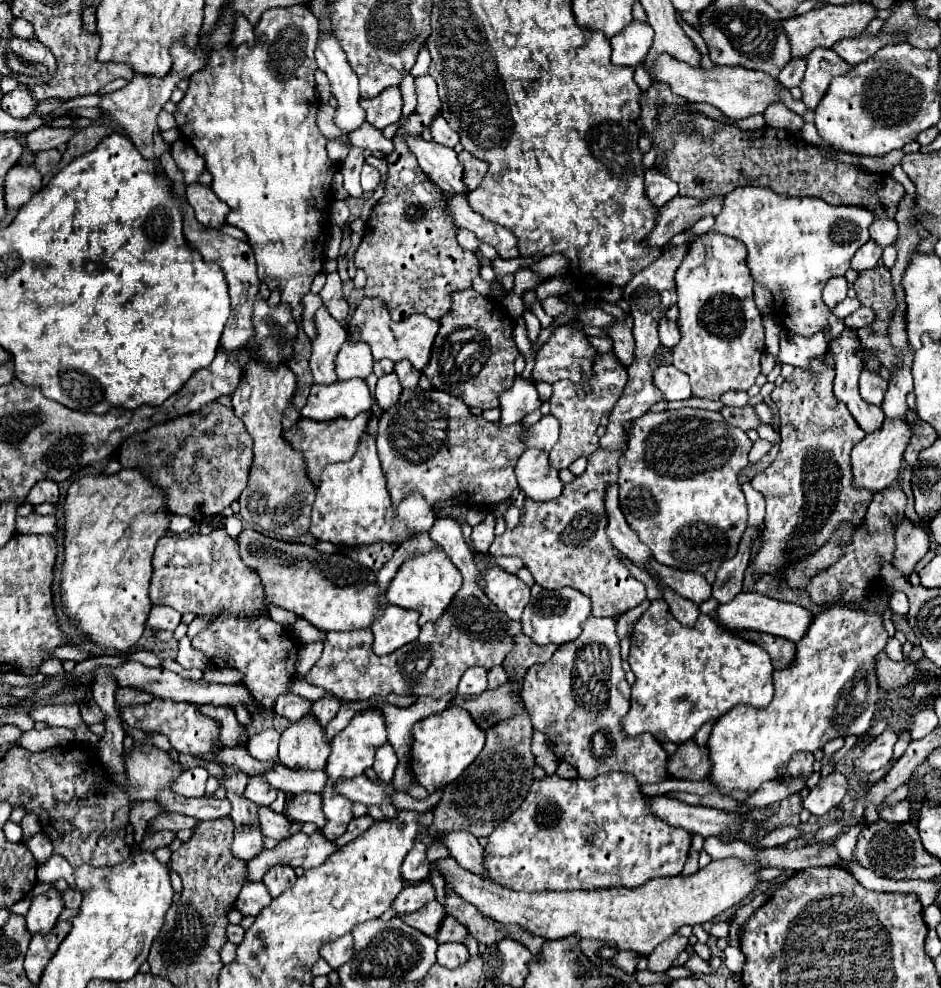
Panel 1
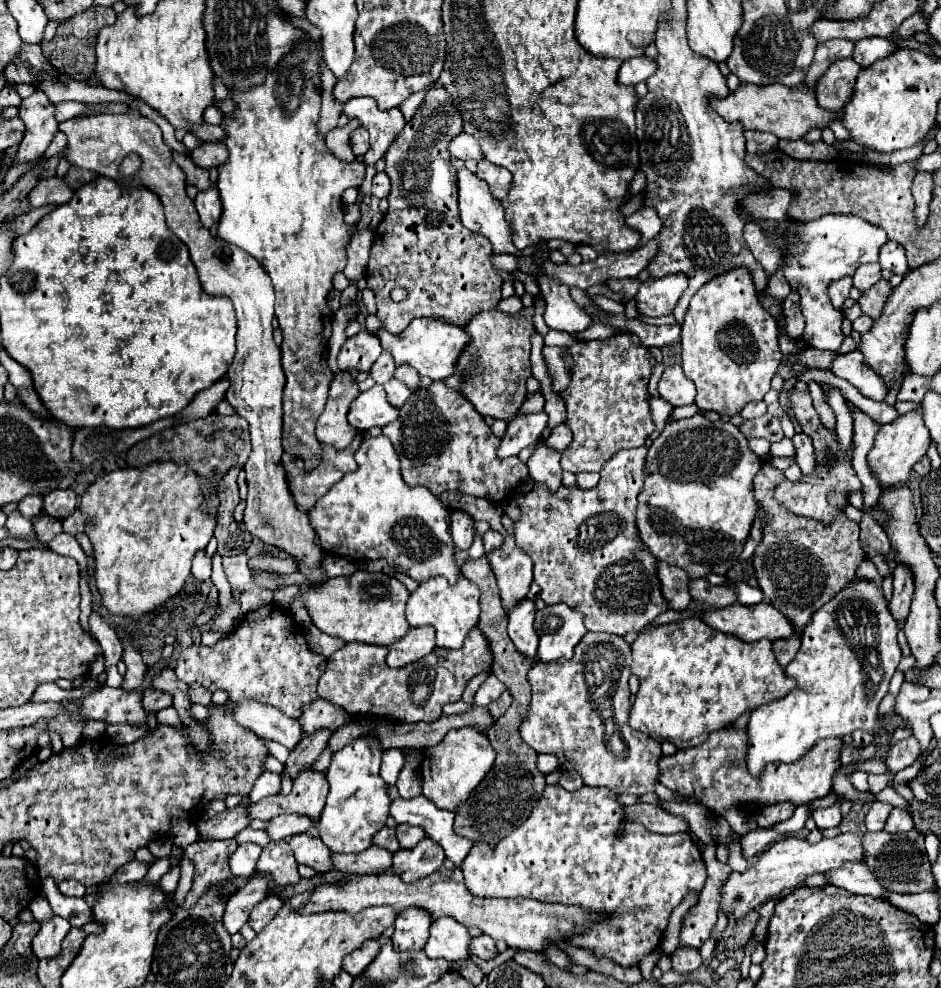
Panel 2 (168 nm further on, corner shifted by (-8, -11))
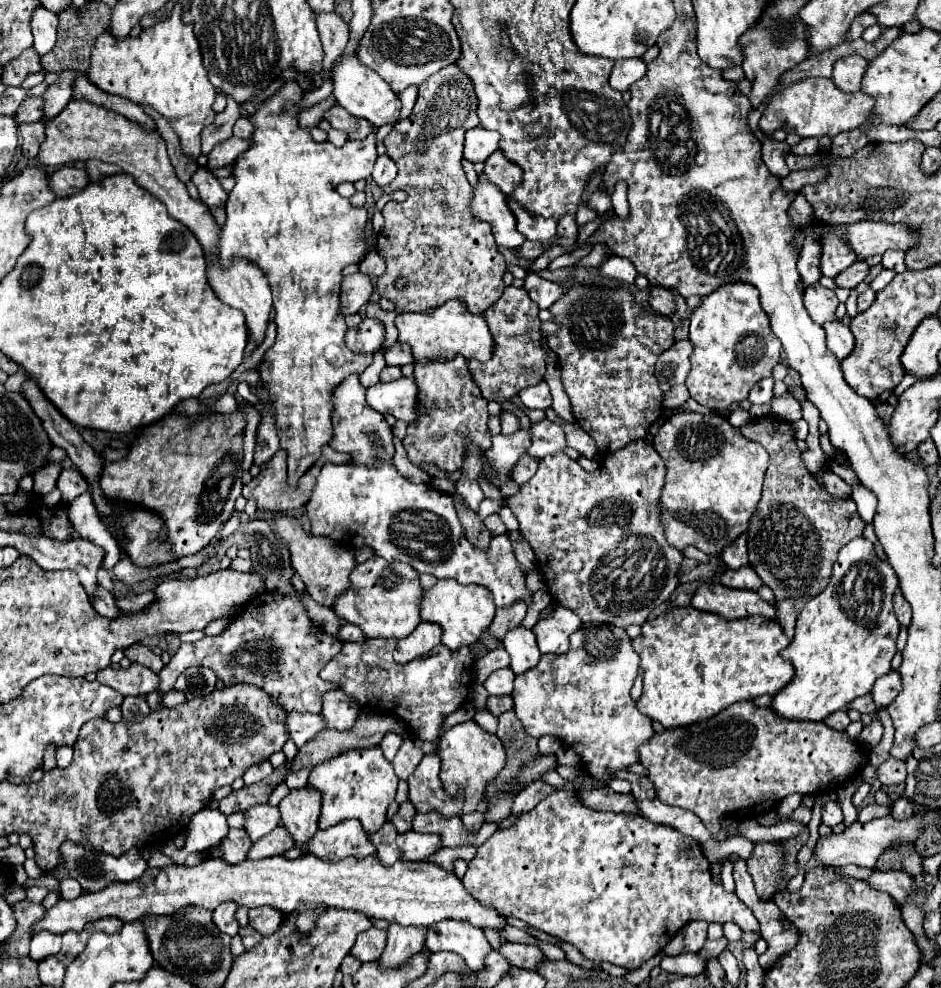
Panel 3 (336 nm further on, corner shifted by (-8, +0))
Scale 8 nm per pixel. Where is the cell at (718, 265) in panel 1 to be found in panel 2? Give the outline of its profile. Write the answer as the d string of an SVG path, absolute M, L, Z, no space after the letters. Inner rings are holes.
M732 269L702 285L692 297L682 325L682 369L696 383L696 405L700 411L716 411L718 415L736 415L750 401L762 399L770 391L770 381L782 361L778 349L776 319L760 305L750 271Z

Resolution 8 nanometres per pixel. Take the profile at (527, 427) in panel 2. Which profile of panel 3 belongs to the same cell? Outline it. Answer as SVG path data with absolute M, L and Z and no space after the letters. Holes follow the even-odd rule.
M518 428L512 434L496 434L492 436L492 448L488 450L488 464L496 470L496 476L488 482L500 486L510 480L512 468L516 466L520 454L530 444L530 428Z

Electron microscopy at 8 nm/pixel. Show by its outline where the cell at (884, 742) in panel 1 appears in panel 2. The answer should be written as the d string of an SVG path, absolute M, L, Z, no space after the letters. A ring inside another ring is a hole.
M916 737L902 739L898 745L892 747L890 757L886 759L886 765L890 767L890 773L894 775L894 773L902 771L904 767L912 765L920 755L922 755L922 749L920 749L920 743Z

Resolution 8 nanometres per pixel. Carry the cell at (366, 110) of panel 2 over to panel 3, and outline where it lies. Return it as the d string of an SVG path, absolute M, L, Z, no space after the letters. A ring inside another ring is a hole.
M356 56L340 58L338 66L334 70L334 96L342 108L348 108L352 116L366 118L374 126L384 124L396 124L400 118L400 98L388 88L388 84L370 68L364 68L358 64Z

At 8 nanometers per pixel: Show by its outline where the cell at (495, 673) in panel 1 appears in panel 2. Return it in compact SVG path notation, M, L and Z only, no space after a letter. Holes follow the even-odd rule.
M506 691L500 699L496 699L494 703L488 705L488 711L490 711L490 715L492 715L494 719L498 719L498 717L502 717L502 715L506 713L506 709L510 707L510 703L512 703L512 695Z

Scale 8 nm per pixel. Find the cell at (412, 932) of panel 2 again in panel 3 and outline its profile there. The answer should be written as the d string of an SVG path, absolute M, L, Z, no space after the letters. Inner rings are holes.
M392 922L388 926L388 944L384 954L380 956L380 964L396 966L402 964L408 956L420 952L426 942L426 928L424 926L402 926Z

